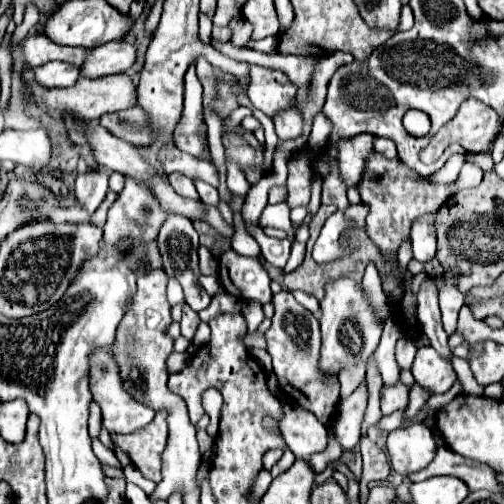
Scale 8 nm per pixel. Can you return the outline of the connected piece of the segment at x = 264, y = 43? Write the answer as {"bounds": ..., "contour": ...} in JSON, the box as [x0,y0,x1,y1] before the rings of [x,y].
{"bounds":[247,36,277,54],"contour":[[[269,36],[269,38],[263,38],[259,42],[249,40],[247,46],[249,48],[255,48],[255,50],[261,50],[261,52],[267,52],[267,54],[273,54],[275,52],[275,46],[277,46],[277,38],[275,36]]]}

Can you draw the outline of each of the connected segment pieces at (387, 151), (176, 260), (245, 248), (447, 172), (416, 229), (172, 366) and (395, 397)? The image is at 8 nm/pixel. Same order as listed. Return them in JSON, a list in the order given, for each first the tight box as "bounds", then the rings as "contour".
[{"bounds":[375,138,397,158],"contour":[[[375,138],[375,152],[383,154],[385,158],[395,158],[397,156],[397,150],[395,150],[395,144],[387,138]]]},{"bounds":[157,214,211,312],"contour":[[[171,214],[171,216],[165,220],[165,224],[161,226],[157,240],[159,240],[161,256],[163,256],[163,270],[165,270],[167,276],[173,276],[173,278],[179,280],[179,284],[183,286],[187,304],[189,304],[195,312],[201,312],[203,308],[207,308],[209,302],[211,302],[211,296],[201,296],[201,288],[199,288],[199,282],[197,282],[197,278],[199,278],[199,274],[201,274],[201,272],[199,272],[199,264],[197,264],[197,260],[199,260],[199,258],[197,258],[199,236],[197,236],[193,224],[191,224],[187,218],[183,218],[183,216]]]},{"bounds":[231,210,261,256],"contour":[[[233,210],[233,226],[235,226],[235,238],[231,240],[231,248],[235,248],[239,254],[243,256],[261,256],[261,248],[259,244],[255,242],[253,236],[247,234],[245,230],[245,222],[243,222],[243,216],[237,214]]]},{"bounds":[421,153,467,184],"contour":[[[467,153],[451,156],[439,172],[435,172],[435,174],[429,176],[429,178],[421,178],[421,182],[431,182],[431,184],[445,184],[445,182],[453,182],[465,163],[465,156],[467,156]]]},{"bounds":[411,214,437,262],"contour":[[[423,214],[411,226],[413,257],[426,262],[435,256],[437,236],[435,236],[435,214]]]},{"bounds":[166,352,188,374],"contour":[[[172,352],[167,359],[166,365],[169,374],[181,371],[187,366],[188,358],[186,353]]]},{"bounds":[381,382,409,414],"contour":[[[401,382],[395,386],[383,386],[381,390],[381,412],[391,414],[395,410],[405,408],[409,402],[409,388],[403,386]]]}]

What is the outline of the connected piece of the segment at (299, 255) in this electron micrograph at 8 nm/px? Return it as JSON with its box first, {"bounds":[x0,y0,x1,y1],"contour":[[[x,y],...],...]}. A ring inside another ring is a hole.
{"bounds":[285,241,305,273],"contour":[[[294,241],[291,246],[291,252],[287,261],[287,266],[285,266],[285,273],[295,270],[295,268],[297,268],[297,266],[303,262],[303,256],[305,256],[305,243]]]}

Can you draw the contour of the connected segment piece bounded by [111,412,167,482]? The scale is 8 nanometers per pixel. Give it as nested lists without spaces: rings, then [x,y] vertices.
[[[157,412],[151,424],[147,424],[145,428],[133,434],[125,434],[125,436],[111,434],[111,440],[129,454],[133,466],[145,478],[153,482],[161,480],[161,454],[167,444],[165,412]]]

